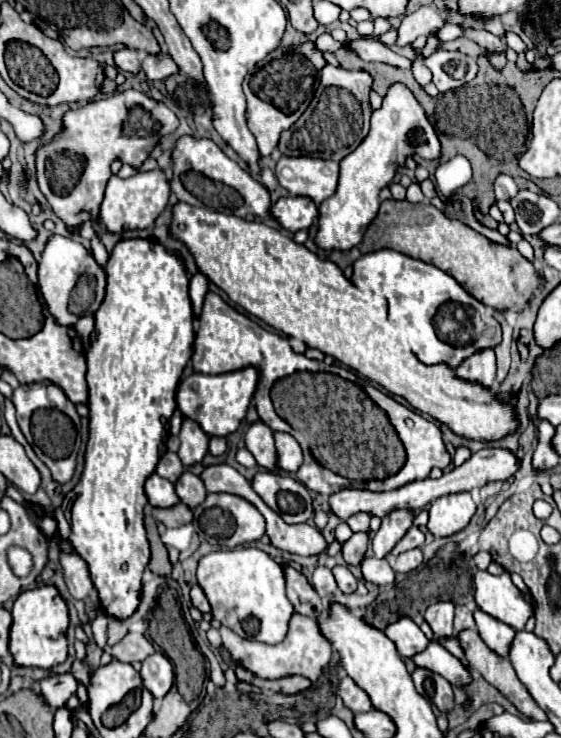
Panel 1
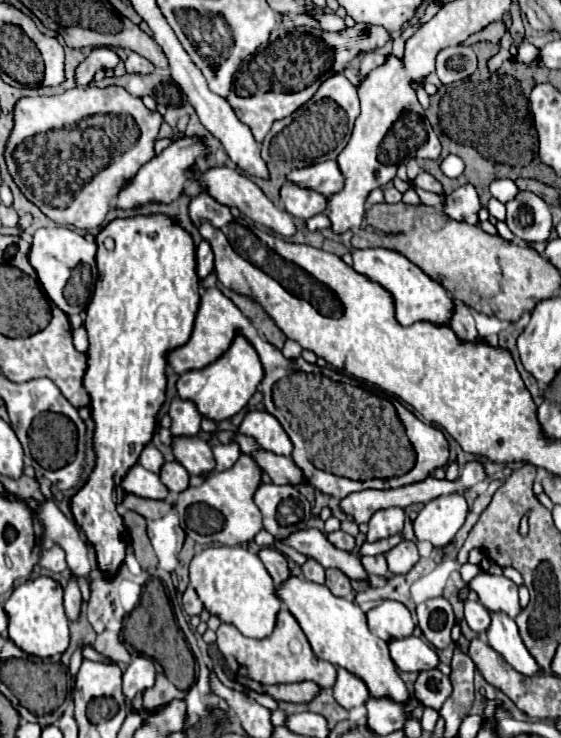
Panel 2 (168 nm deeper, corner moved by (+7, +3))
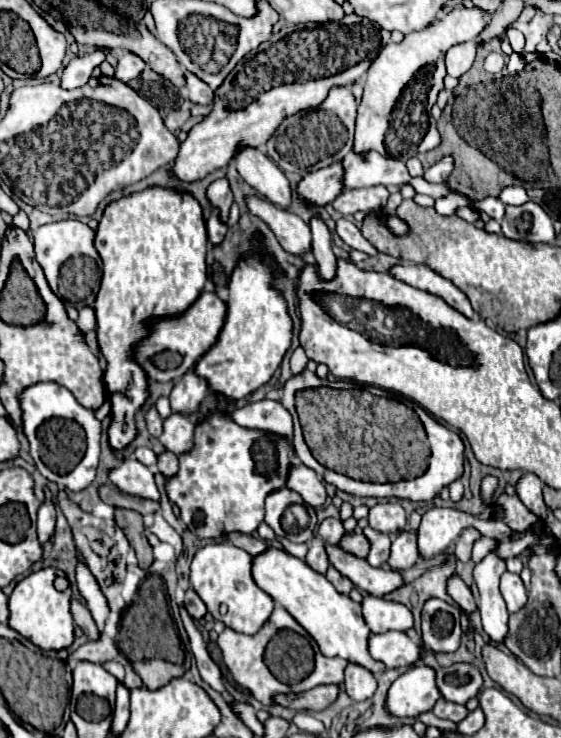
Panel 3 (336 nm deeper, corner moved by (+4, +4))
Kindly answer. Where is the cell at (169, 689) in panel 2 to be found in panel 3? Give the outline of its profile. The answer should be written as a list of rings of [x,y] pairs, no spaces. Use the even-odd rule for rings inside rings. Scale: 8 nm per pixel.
[[[147,659],[137,665],[137,673],[149,689],[159,689],[173,677],[183,675],[185,665],[175,665],[165,659]]]

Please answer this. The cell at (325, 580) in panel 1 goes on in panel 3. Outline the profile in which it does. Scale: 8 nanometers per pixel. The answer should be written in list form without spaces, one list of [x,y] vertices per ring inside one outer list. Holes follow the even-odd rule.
[[[315,535],[309,543],[309,553],[307,553],[307,559],[311,569],[315,569],[317,573],[325,573],[327,567],[329,567],[329,557],[327,557],[327,551],[325,551],[325,541]]]

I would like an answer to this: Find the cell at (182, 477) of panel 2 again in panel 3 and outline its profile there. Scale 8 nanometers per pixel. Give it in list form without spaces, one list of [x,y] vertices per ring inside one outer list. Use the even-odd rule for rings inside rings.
[[[163,451],[161,455],[157,455],[157,467],[165,477],[171,477],[179,469],[179,459],[171,451]]]

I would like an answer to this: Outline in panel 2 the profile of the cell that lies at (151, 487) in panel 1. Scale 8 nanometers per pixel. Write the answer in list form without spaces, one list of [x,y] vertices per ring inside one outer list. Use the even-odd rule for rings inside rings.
[[[136,464],[128,476],[122,480],[122,488],[128,494],[136,494],[140,498],[154,498],[154,500],[164,500],[168,496],[168,488],[162,484],[160,476],[142,468]]]

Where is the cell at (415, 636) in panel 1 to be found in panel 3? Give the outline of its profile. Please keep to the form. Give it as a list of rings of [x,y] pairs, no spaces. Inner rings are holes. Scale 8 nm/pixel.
[[[365,595],[361,607],[363,607],[363,619],[371,629],[371,633],[385,633],[391,629],[407,631],[413,627],[413,615],[401,603]]]

